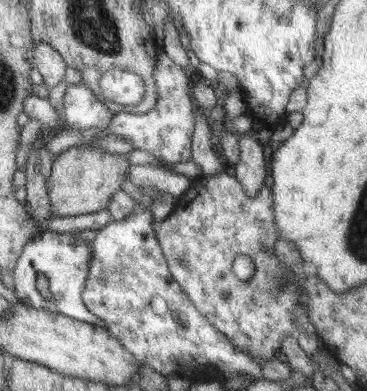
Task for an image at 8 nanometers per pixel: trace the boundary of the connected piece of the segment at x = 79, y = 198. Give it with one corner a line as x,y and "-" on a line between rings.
81,145
64,150
52,163
51,176
47,178
50,210
57,218
93,214
105,210
111,195
121,189
123,179
128,177
129,162
123,154
112,154
102,148

